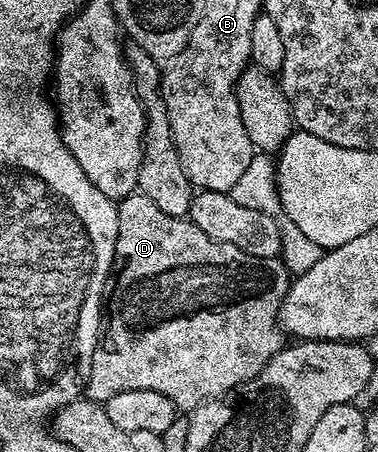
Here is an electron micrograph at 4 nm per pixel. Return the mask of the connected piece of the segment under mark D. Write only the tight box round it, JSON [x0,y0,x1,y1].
[85,194,292,410]

